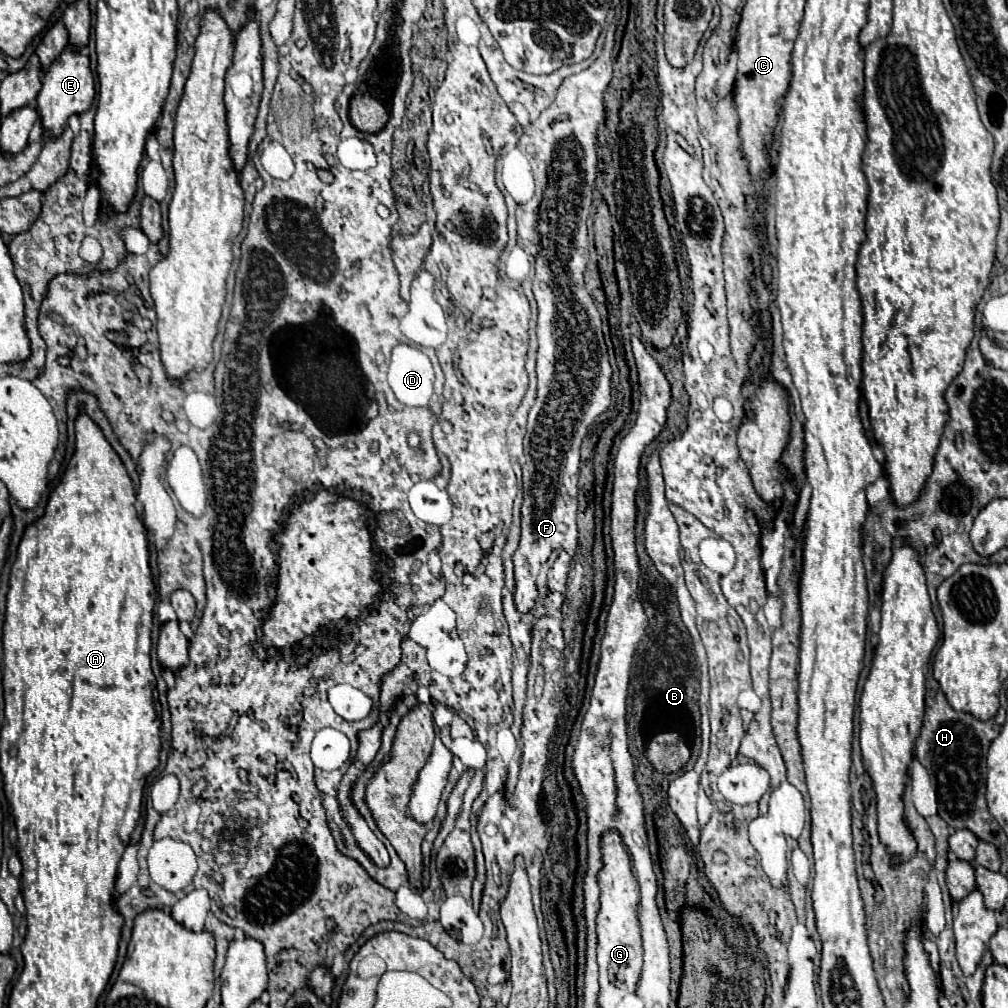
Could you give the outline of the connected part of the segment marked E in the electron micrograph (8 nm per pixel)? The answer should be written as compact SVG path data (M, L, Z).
M67 45L63 55L59 55L59 59L55 59L55 63L49 67L49 71L41 77L41 85L43 87L37 95L37 111L41 117L41 125L43 125L45 137L57 139L65 131L69 117L85 113L91 107L91 101L95 97L89 57L81 55L71 45Z

